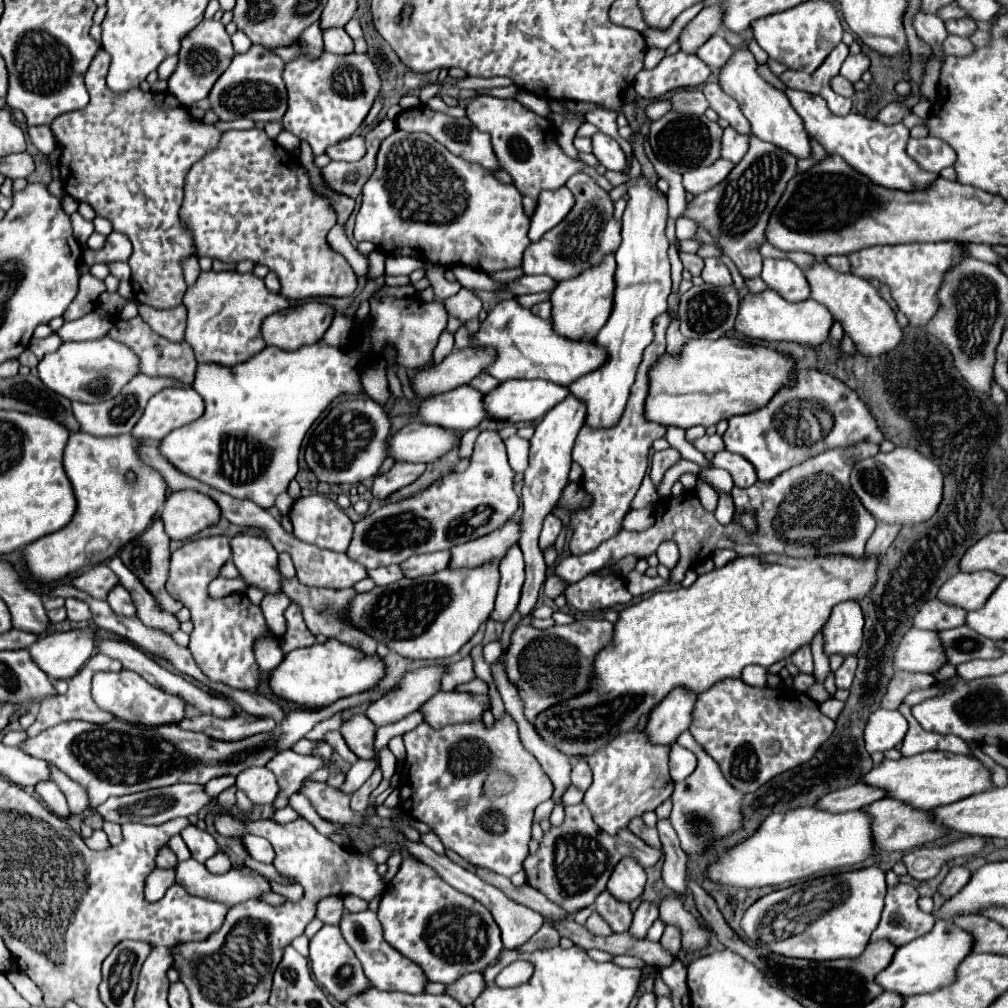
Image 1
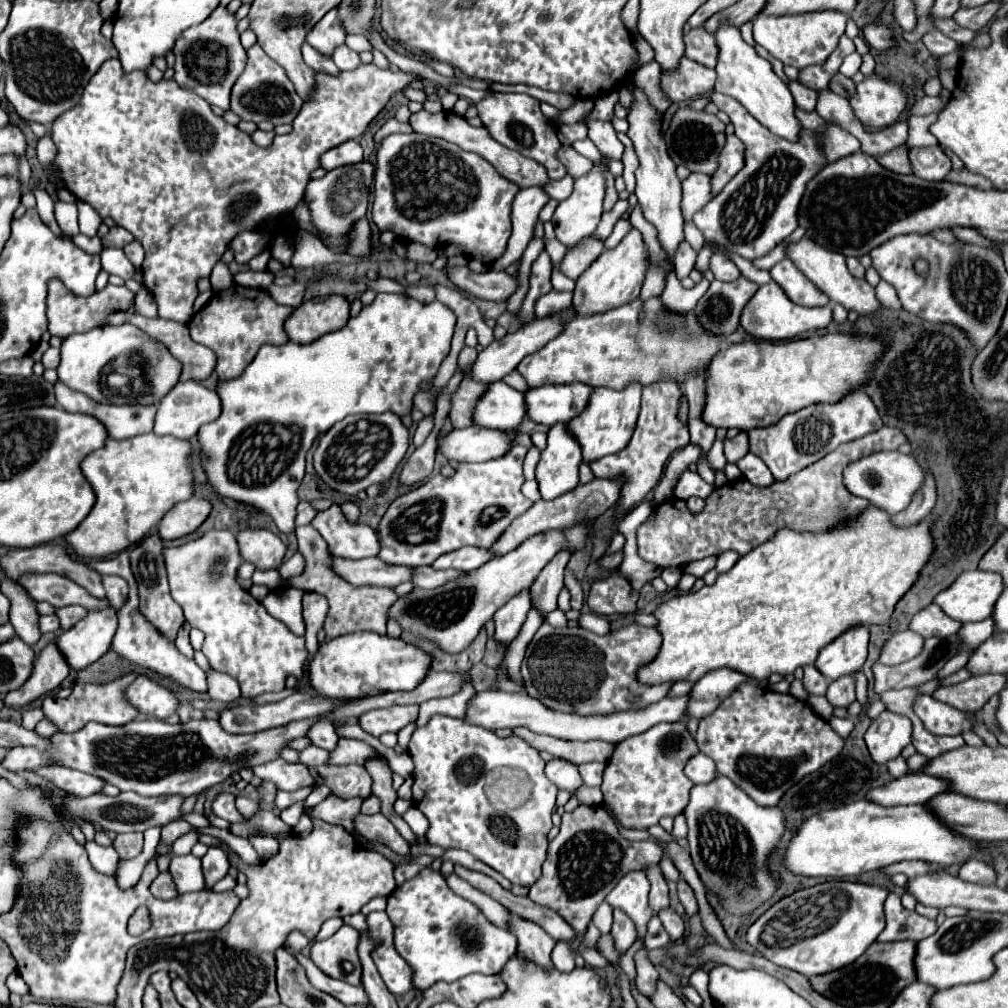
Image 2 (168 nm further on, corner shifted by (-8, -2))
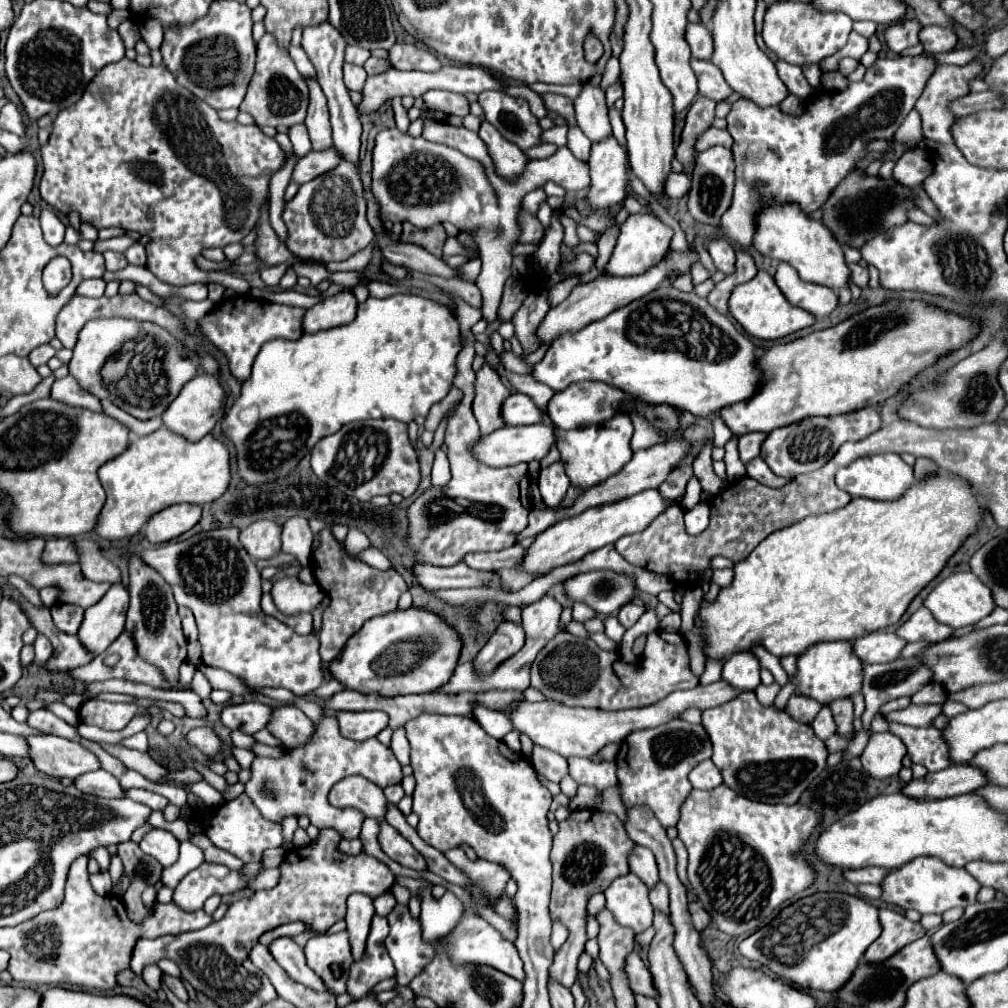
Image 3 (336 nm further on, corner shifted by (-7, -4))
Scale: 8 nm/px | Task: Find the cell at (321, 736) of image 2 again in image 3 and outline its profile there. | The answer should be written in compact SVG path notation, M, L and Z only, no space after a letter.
M276 706L266 728L286 746L300 746L312 736L314 722L296 706Z

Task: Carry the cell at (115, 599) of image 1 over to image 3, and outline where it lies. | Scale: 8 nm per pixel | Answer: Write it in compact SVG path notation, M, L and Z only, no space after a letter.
M76 540L76 552L80 554L78 562L82 574L94 582L120 582L120 570L102 556L102 550L96 540Z

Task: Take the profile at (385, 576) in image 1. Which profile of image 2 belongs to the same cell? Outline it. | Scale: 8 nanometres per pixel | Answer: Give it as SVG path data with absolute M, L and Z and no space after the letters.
M415 566L415 568L411 568L411 570L413 570L411 582L413 582L417 588L437 588L437 586L445 584L445 580L451 580L451 578L457 578L459 574L463 574L463 572L459 572L459 570L455 569L433 570L431 566Z

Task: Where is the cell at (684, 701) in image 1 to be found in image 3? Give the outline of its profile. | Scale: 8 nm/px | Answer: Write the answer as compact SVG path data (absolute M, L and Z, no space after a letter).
M748 650L732 654L724 664L722 680L740 690L756 690L760 686L760 660Z

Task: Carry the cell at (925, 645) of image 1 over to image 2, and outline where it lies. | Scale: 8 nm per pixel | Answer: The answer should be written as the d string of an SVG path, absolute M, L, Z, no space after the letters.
M903 630L899 634L895 634L893 638L889 638L889 644L885 644L879 662L887 664L887 666L895 666L895 664L903 664L915 656L921 654L923 650L923 638L913 632L913 630Z

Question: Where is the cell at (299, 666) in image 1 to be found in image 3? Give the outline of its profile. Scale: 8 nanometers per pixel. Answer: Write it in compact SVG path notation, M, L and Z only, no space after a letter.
M410 606L408 610L394 610L376 618L370 618L356 636L352 636L340 656L330 662L332 676L342 682L346 688L362 692L362 694L384 694L384 696L404 696L404 694L422 694L442 688L450 676L454 674L454 668L458 664L462 650L462 638L460 634L438 614Z

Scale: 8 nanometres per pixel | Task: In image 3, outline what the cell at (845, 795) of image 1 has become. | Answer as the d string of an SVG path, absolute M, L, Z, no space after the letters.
M948 766L940 772L930 772L920 780L912 780L906 784L904 792L912 794L912 798L950 798L956 794L970 794L988 784L988 776L978 766Z

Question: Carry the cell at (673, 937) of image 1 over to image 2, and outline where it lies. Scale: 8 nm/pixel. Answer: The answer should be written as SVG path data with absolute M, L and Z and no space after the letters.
M667 908L665 912L659 912L657 916L659 916L659 920L663 922L667 934L671 936L671 942L677 942L677 940L683 938L683 934L685 934L685 924L683 924L681 916L677 916L671 908Z

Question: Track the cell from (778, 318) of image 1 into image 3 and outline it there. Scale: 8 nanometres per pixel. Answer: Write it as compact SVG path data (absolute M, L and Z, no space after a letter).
M760 270L750 282L740 284L734 288L730 302L728 302L728 310L734 316L734 320L754 338L762 338L762 340L776 340L776 338L784 338L792 332L798 332L802 328L808 328L814 324L814 318L806 312L800 310L792 304L786 302L784 294L780 292L780 288L774 284L774 278Z

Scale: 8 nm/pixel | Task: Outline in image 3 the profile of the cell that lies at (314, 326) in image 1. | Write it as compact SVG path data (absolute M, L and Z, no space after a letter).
M344 290L332 298L326 298L306 310L304 330L314 334L318 330L328 330L328 328L348 324L356 316L356 306L358 306L356 296L348 290Z

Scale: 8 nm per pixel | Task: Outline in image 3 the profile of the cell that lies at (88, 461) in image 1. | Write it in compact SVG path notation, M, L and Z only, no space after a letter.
M162 426L148 436L134 438L126 452L98 470L98 476L106 490L106 506L94 530L102 538L118 540L140 532L146 520L166 506L180 502L206 504L218 500L230 484L230 454L226 444L212 434L198 442L190 442Z

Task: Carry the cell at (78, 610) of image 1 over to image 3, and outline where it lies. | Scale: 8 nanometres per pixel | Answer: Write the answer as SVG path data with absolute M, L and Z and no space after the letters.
M56 604L52 606L52 618L54 618L54 626L60 632L76 634L84 618L84 608L72 604Z

